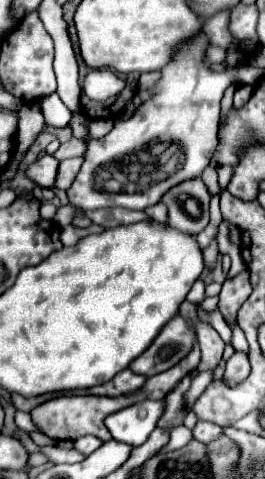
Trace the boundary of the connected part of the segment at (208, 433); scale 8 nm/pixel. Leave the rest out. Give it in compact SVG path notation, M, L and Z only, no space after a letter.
M198 420L194 430L192 430L192 436L198 438L198 442L202 442L202 444L208 444L208 442L216 440L220 434L222 434L220 426L216 426L212 422L204 422L204 420Z

